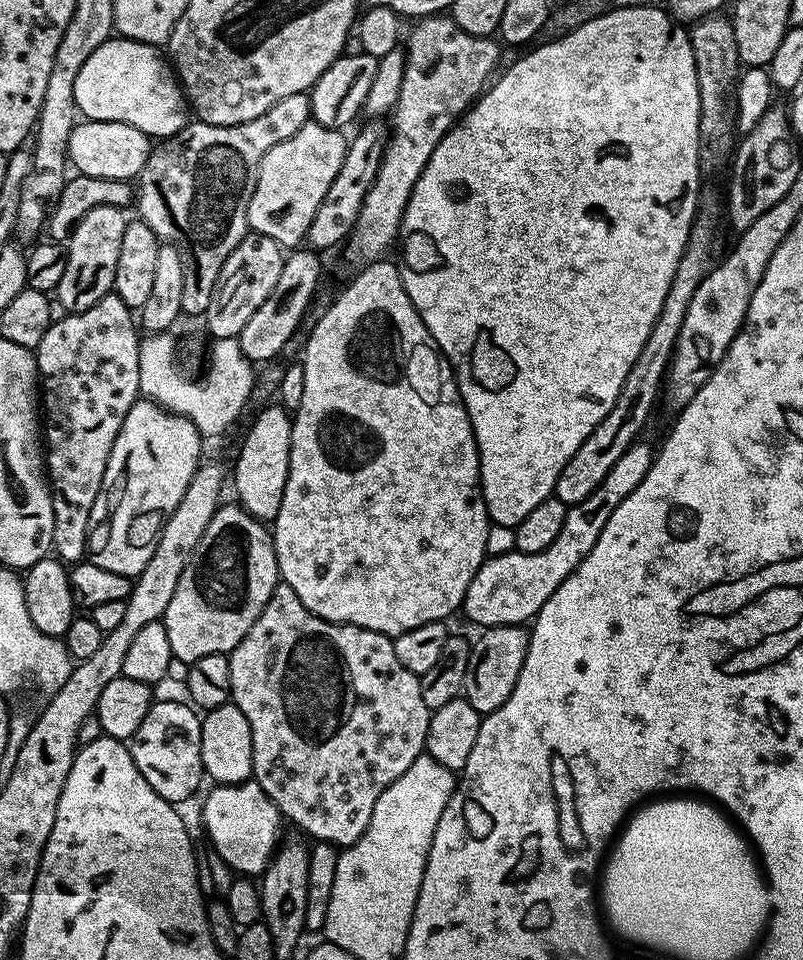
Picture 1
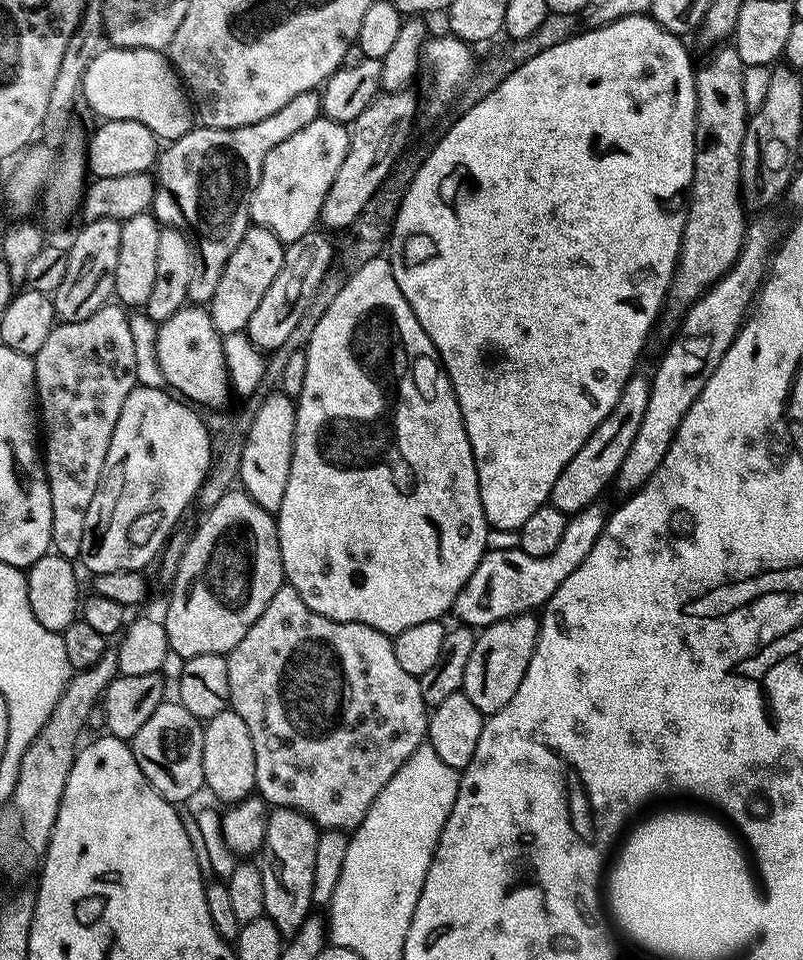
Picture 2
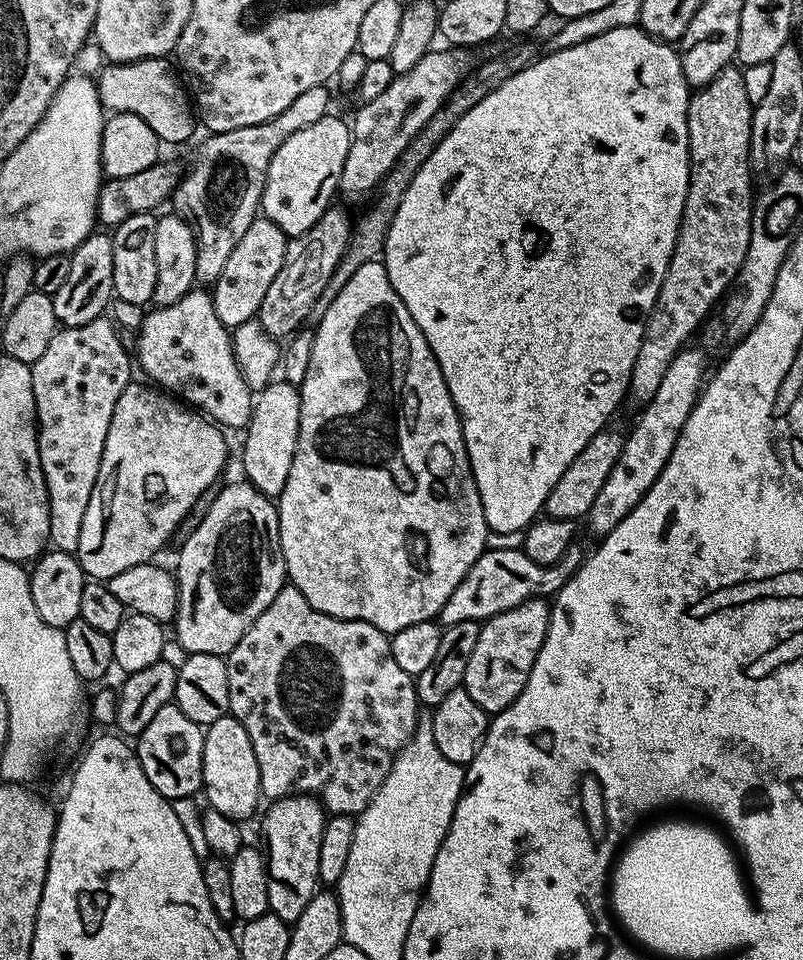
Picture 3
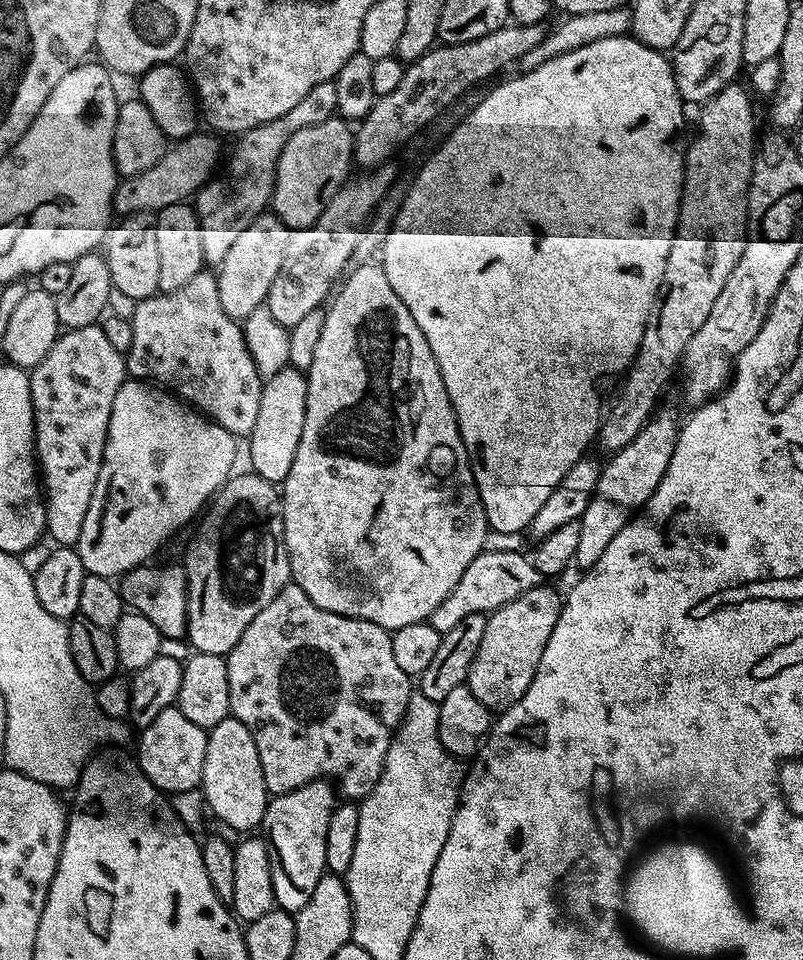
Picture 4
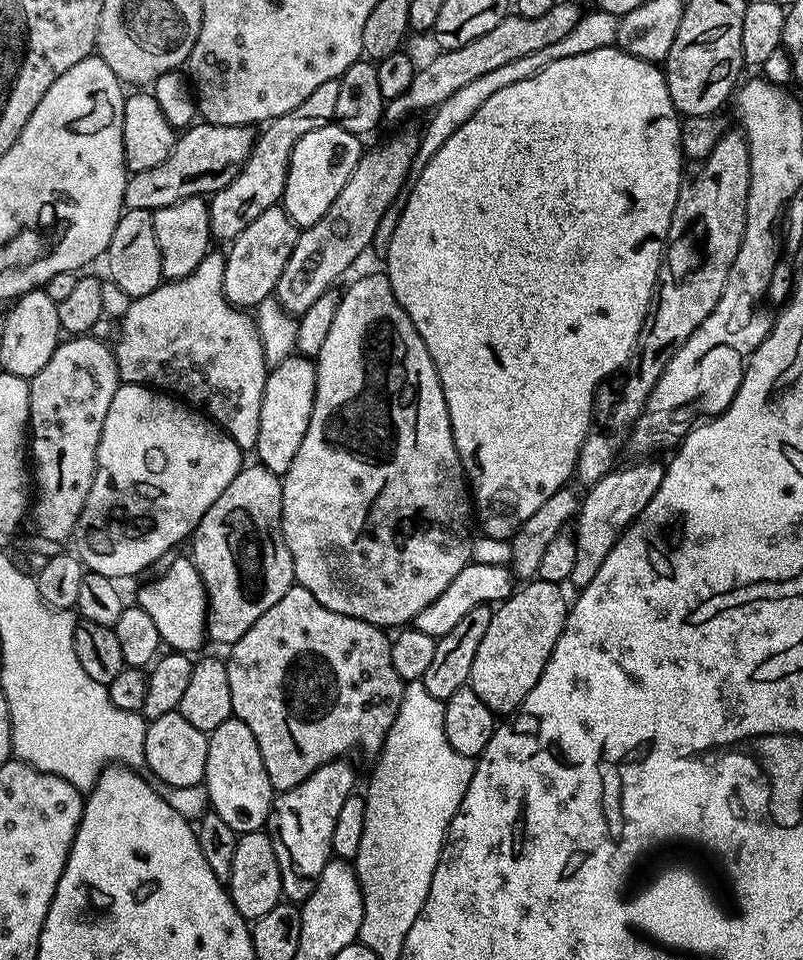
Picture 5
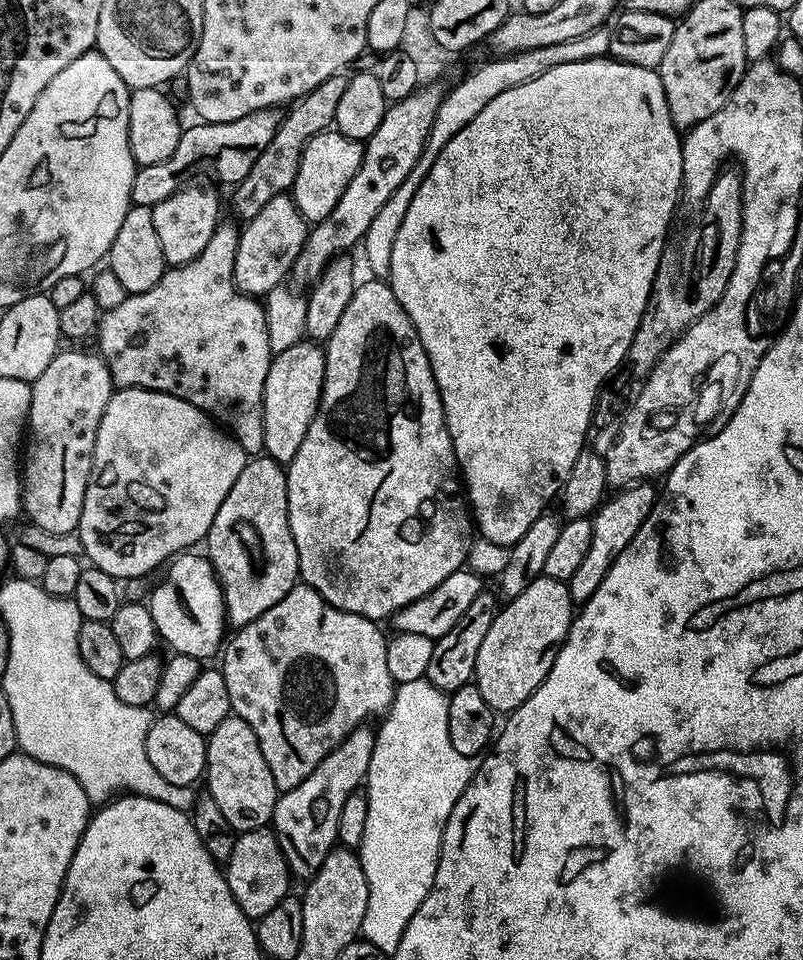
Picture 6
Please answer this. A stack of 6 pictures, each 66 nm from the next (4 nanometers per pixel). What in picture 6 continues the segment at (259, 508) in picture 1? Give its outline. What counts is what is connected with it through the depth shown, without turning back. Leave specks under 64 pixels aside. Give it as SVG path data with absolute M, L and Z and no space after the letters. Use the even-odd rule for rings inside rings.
M301 342L273 355L264 387L264 452L272 460L285 466L292 461L318 410L323 385L324 348L319 343Z

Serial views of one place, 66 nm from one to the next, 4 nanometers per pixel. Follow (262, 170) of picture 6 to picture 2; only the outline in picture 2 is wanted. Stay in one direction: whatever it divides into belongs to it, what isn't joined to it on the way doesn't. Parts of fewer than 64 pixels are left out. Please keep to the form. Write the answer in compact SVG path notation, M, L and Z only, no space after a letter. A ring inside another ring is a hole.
M320 92L298 94L298 98L290 98L282 110L270 114L270 118L262 118L262 122L254 122L250 126L237 128L206 128L193 126L182 138L171 141L164 153L159 153L154 164L156 193L152 199L151 211L161 225L181 232L190 242L192 269L190 270L189 301L196 306L211 305L214 290L218 290L218 282L222 282L222 270L226 262L230 262L230 254L242 242L246 230L250 226L250 202L254 190L258 186L258 178L262 174L262 162L278 142L290 138L290 134L298 134L298 130L310 126L310 122L321 119Z

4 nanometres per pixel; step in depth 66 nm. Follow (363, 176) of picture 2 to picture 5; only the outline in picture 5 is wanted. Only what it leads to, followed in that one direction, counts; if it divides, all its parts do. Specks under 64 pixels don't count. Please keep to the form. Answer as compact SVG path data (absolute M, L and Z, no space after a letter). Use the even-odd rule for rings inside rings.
M558 2L547 14L541 14L538 18L522 18L515 14L505 16L502 22L498 22L498 26L494 26L494 30L482 34L482 38L474 38L474 42L466 42L466 46L441 51L441 56L434 57L425 68L424 65L417 67L410 86L406 86L398 98L385 103L383 119L387 123L396 124L415 112L435 110L442 102L446 102L446 98L450 98L450 94L454 94L454 90L462 90L462 86L474 82L474 78L482 78L482 74L495 70L497 66L506 66L506 62L526 58L526 54L534 54L545 46L566 38L566 34L578 26L581 15L582 8L578 5Z

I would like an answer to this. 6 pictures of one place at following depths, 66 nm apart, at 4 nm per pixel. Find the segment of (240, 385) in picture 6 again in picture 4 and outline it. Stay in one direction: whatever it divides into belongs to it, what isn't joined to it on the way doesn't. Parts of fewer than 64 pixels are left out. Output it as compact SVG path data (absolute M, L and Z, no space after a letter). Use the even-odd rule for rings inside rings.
M211 271L194 274L179 292L160 292L139 301L130 321L132 341L126 347L126 372L131 379L163 386L185 404L225 428L231 436L247 438L258 422L258 402L264 389L262 378L250 358L241 321L230 318L218 302L218 282Z

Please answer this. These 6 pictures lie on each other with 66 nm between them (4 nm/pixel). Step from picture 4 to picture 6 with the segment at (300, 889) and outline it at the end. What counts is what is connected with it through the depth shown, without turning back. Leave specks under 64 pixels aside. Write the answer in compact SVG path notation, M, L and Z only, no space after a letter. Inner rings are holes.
M371 727L354 729L333 752L318 762L316 769L302 783L277 795L270 828L276 833L276 841L293 877L312 877L322 862L326 862L326 854L337 847L342 806L346 806L346 798L367 781L375 741L376 733Z

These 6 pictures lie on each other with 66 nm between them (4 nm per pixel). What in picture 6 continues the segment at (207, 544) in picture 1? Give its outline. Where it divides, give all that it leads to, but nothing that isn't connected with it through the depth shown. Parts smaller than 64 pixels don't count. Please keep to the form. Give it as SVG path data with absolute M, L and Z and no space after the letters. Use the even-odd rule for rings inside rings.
M266 454L249 459L242 474L238 474L238 482L230 486L226 502L222 502L222 506L218 506L218 514L214 514L214 522L206 537L207 544L206 555L216 569L224 595L224 614L233 629L246 627L254 622L254 618L266 614L270 606L286 598L288 591L300 580L300 567L298 546L294 546L294 534L290 534L288 521L288 474L285 465Z

